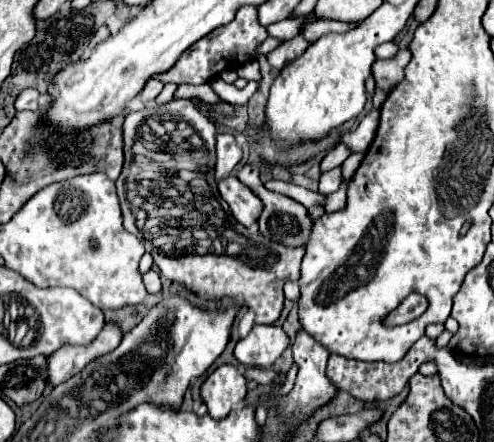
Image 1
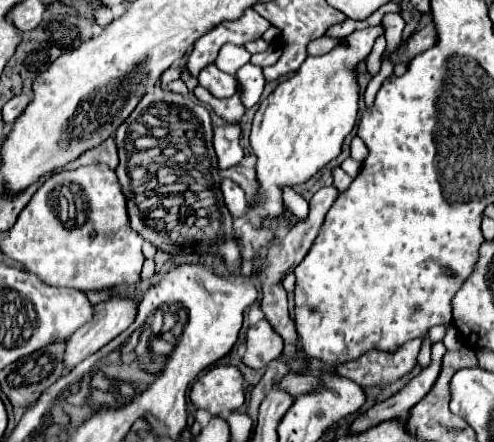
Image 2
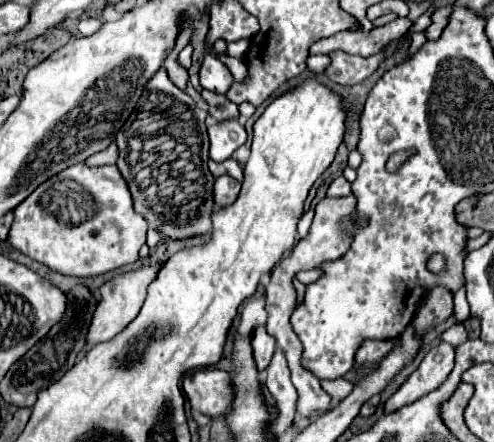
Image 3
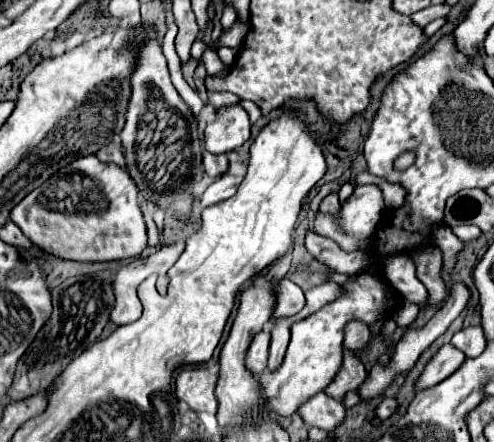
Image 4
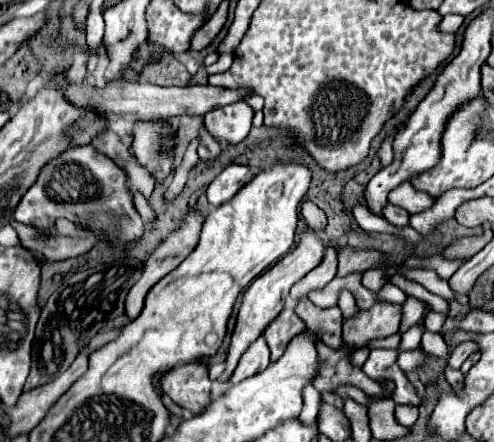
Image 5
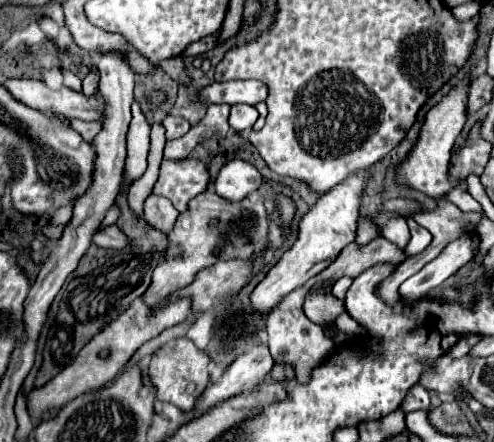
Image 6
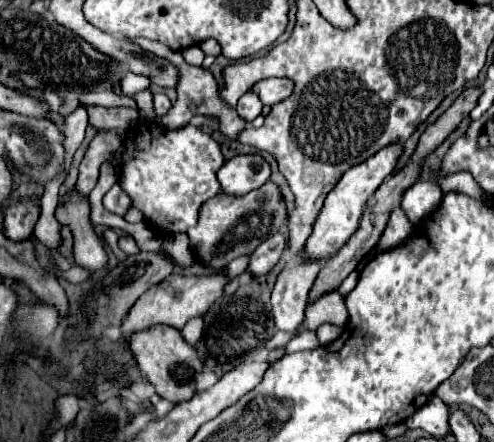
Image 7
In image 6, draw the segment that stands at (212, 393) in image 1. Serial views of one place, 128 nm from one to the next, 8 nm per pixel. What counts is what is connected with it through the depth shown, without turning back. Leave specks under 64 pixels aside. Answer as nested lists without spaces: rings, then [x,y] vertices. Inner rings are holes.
[[[178,338],[170,344],[164,344],[160,352],[152,356],[152,362],[150,362],[150,380],[156,386],[158,400],[172,402],[184,412],[194,410],[196,400],[210,386],[208,364],[210,364],[210,358],[200,348],[196,348],[196,344],[190,338]]]

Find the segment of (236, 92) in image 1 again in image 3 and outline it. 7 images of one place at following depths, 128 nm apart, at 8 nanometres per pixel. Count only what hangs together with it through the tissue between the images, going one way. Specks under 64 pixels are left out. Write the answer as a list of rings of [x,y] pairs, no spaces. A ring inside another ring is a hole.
[[[208,54],[200,68],[200,84],[206,90],[212,90],[216,94],[226,94],[232,86],[234,78],[230,70],[220,60],[214,60],[214,54]]]

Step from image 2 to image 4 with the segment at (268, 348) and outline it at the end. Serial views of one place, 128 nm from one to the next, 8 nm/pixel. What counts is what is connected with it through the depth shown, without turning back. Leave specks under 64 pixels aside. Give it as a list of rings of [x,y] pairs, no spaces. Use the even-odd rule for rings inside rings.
[[[264,328],[262,332],[258,332],[250,344],[248,356],[246,356],[246,366],[248,370],[252,370],[254,374],[260,374],[262,370],[266,370],[266,362],[268,362],[268,348],[270,348],[270,328]]]

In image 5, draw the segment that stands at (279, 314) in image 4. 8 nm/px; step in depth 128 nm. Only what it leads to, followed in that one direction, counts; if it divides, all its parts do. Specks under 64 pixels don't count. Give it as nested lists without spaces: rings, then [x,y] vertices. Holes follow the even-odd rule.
[[[300,298],[294,310],[298,316],[302,316],[310,330],[320,332],[320,338],[328,346],[342,346],[342,316],[338,306],[322,310],[314,306],[310,300]]]

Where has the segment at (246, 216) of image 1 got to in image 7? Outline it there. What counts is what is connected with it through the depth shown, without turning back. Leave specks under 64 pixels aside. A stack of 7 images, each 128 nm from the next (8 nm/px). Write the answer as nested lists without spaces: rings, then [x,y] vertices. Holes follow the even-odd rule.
[[[234,156],[218,170],[218,182],[224,194],[244,196],[260,188],[270,178],[270,166],[262,156]]]

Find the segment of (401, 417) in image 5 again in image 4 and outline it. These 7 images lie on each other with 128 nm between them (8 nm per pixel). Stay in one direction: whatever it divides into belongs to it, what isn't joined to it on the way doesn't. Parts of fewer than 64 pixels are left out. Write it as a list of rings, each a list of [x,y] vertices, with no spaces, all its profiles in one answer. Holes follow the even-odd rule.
[[[384,398],[384,400],[376,406],[374,416],[380,418],[380,420],[384,420],[384,418],[388,418],[394,410],[396,410],[396,400],[394,400],[394,398]]]

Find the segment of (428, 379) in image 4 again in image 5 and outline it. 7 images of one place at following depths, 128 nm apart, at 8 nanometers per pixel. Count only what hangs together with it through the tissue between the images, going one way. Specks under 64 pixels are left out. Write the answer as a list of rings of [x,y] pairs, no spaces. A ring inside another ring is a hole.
[[[464,342],[464,344],[458,344],[456,348],[452,348],[452,352],[450,352],[450,358],[448,358],[448,366],[452,368],[452,370],[460,370],[460,366],[462,366],[462,362],[470,356],[470,352],[474,352],[478,346],[476,346],[476,342]]]

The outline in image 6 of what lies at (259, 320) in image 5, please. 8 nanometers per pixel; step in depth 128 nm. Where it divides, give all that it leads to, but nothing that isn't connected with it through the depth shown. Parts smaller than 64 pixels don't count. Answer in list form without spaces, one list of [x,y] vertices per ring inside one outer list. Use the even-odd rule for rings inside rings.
[[[356,172],[356,174],[348,176],[348,180],[334,186],[330,192],[326,192],[310,208],[310,212],[300,220],[298,238],[292,244],[292,248],[282,254],[282,258],[270,268],[270,272],[264,276],[264,280],[260,280],[258,286],[250,294],[252,308],[258,314],[266,316],[292,290],[312,282],[324,268],[328,268],[332,264],[332,260],[336,260],[340,248],[344,248],[344,244],[350,244],[356,238],[358,208],[360,208],[360,194],[362,194],[364,182],[366,182],[366,172]]]

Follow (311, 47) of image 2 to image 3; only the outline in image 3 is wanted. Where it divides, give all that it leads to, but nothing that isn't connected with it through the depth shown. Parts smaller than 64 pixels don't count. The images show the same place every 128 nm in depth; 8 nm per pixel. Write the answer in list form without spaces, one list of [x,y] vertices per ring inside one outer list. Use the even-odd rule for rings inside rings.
[[[398,18],[386,26],[374,28],[372,32],[358,30],[358,32],[338,32],[330,38],[322,38],[316,44],[312,44],[310,54],[330,54],[334,50],[342,50],[348,54],[356,54],[362,58],[374,56],[376,52],[382,52],[390,42],[400,40],[412,22],[408,18]]]

